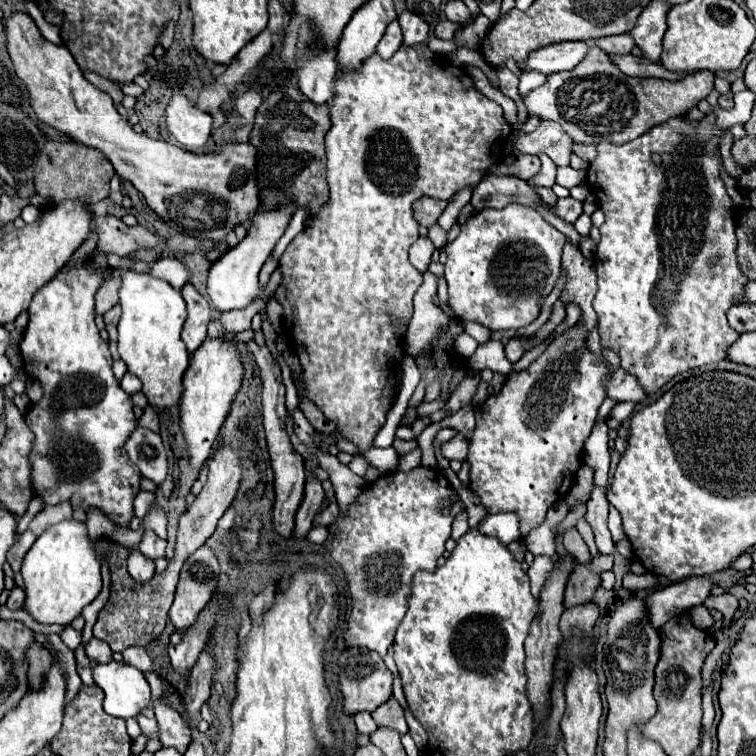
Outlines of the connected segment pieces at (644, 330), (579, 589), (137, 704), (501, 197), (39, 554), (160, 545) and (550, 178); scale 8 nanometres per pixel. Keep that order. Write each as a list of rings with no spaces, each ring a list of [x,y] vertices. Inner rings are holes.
[[[710,112],[704,120],[700,122],[690,122],[684,116],[678,118],[670,118],[664,124],[654,126],[650,132],[646,132],[644,136],[638,136],[632,142],[626,142],[622,146],[610,144],[610,142],[600,142],[598,148],[598,158],[590,164],[588,174],[586,174],[586,182],[588,182],[588,190],[596,196],[598,206],[604,210],[606,214],[606,222],[600,226],[600,234],[602,240],[598,242],[596,248],[596,258],[594,258],[594,266],[598,272],[598,294],[594,298],[594,310],[598,314],[598,332],[600,332],[600,342],[602,348],[608,348],[612,352],[616,352],[620,356],[620,368],[624,368],[628,374],[632,374],[638,384],[644,388],[646,394],[654,394],[656,390],[660,390],[668,380],[672,380],[676,374],[682,374],[690,368],[700,368],[706,364],[714,364],[720,362],[722,358],[726,358],[728,348],[734,344],[734,340],[738,340],[738,332],[734,332],[726,320],[726,312],[730,306],[740,304],[742,302],[742,292],[744,292],[744,284],[748,282],[748,278],[742,276],[738,262],[736,262],[736,220],[734,216],[734,204],[730,200],[730,196],[726,194],[726,188],[720,180],[720,154],[718,154],[718,142],[722,136],[722,130],[714,128],[714,112]],[[652,154],[660,154],[662,156],[662,166],[656,166],[652,162]]]
[[[600,554],[598,558],[592,558],[592,562],[586,566],[576,564],[566,584],[564,606],[570,608],[570,606],[590,602],[596,588],[600,586],[600,574],[604,570],[612,570],[612,556]]]
[[[120,662],[98,664],[92,668],[94,682],[104,690],[104,710],[110,716],[134,718],[150,704],[150,686],[144,674]]]
[[[488,176],[474,188],[470,202],[478,212],[484,208],[506,208],[514,202],[536,210],[540,196],[524,180],[512,176]]]
[[[66,520],[48,528],[22,560],[24,578],[24,610],[40,624],[60,624],[68,626],[82,608],[88,606],[102,590],[100,562],[96,558],[94,546],[88,540],[86,524],[76,520]]]
[[[144,530],[142,534],[142,542],[138,544],[138,550],[150,558],[150,560],[156,560],[160,556],[164,556],[164,550],[166,550],[166,540],[158,538],[152,530]]]
[[[538,154],[538,158],[542,160],[542,168],[540,172],[528,180],[530,186],[546,186],[552,188],[556,184],[556,164],[546,156],[546,154]]]

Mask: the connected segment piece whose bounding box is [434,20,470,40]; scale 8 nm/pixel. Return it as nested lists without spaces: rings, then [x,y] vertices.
[[[442,20],[442,22],[438,22],[438,26],[434,28],[434,34],[436,34],[438,38],[442,38],[442,40],[452,40],[454,32],[460,30],[460,28],[466,26],[466,24],[470,24],[470,20],[464,22],[464,24],[454,24],[454,22],[450,22],[450,20]]]

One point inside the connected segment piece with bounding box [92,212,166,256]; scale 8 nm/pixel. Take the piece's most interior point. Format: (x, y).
(114, 236)

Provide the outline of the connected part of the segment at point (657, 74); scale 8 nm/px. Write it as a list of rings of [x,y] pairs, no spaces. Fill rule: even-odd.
[[[610,54],[610,60],[620,68],[620,72],[624,72],[626,76],[638,76],[638,78],[664,78],[664,80],[678,80],[686,74],[676,74],[676,72],[668,72],[662,64],[654,64],[648,62],[646,58],[636,58],[632,54]]]

